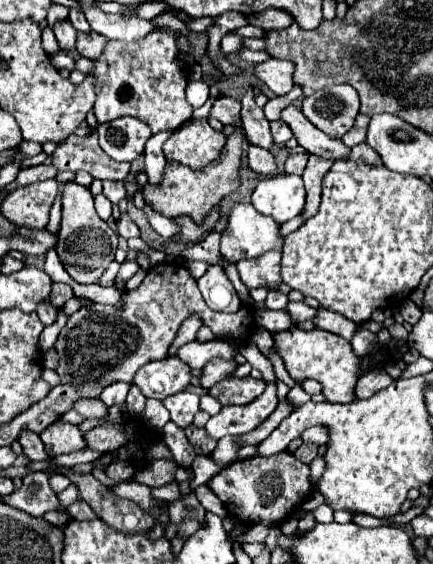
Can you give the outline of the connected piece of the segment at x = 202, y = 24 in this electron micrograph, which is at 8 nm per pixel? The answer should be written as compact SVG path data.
M204 17L204 18L191 18L187 23L187 27L196 32L206 32L208 28L214 23L215 18Z

